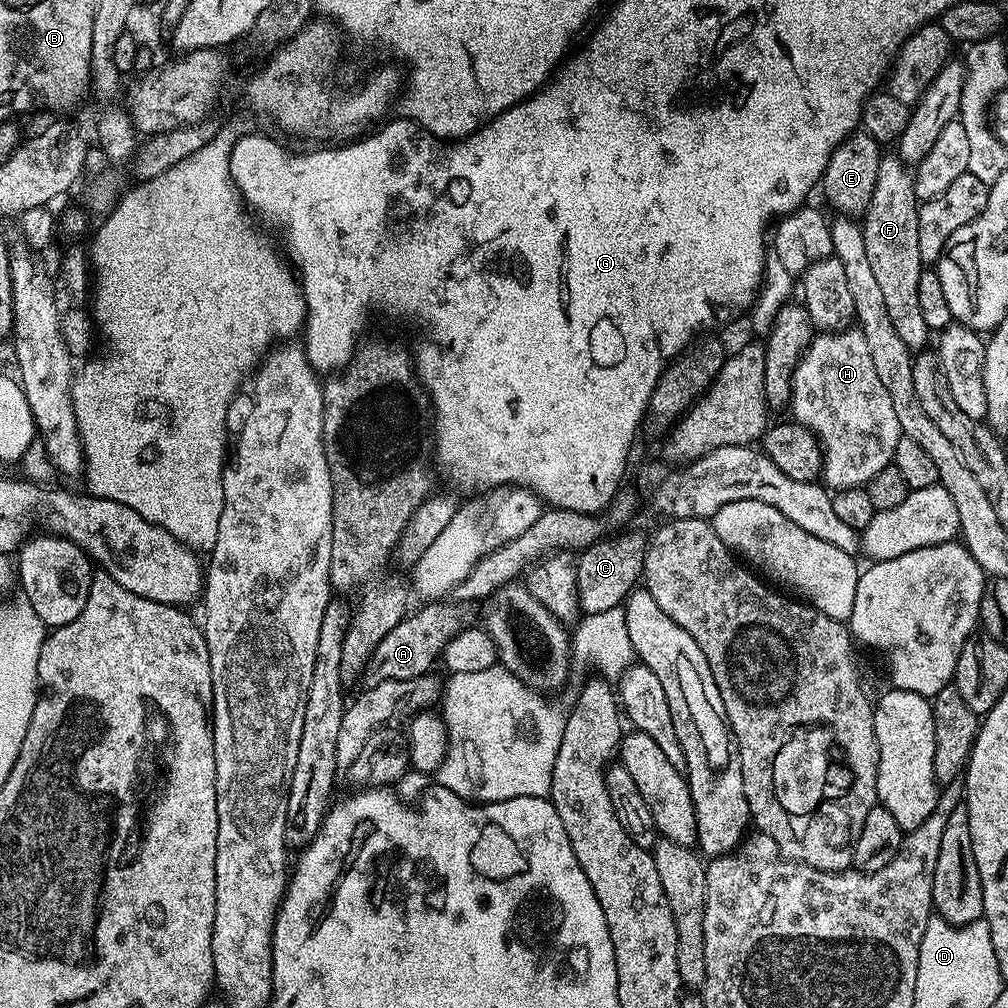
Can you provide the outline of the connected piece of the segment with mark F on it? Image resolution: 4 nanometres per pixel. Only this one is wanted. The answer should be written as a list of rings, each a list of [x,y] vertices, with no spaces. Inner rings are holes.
[[[881,155],[878,162],[878,182],[874,182],[874,194],[870,198],[870,206],[862,217],[864,241],[866,242],[866,258],[870,258],[870,266],[874,270],[874,279],[882,289],[882,298],[886,301],[886,310],[890,313],[890,322],[894,322],[894,331],[898,338],[906,342],[909,350],[924,350],[929,347],[930,329],[922,318],[922,309],[918,307],[918,278],[922,271],[922,261],[918,254],[918,214],[920,209],[916,199],[916,185],[909,165],[899,155]]]

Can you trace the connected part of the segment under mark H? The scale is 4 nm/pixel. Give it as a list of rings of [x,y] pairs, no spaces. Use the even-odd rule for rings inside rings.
[[[849,326],[838,332],[825,332],[817,335],[815,339],[813,339],[812,344],[806,350],[806,354],[798,362],[798,366],[794,370],[792,398],[790,401],[790,409],[791,408],[791,419],[804,428],[812,429],[813,434],[815,434],[817,440],[820,442],[822,449],[822,480],[829,489],[839,490],[842,488],[865,487],[872,481],[874,474],[878,474],[878,470],[887,468],[892,464],[894,450],[898,446],[902,433],[898,426],[898,418],[894,415],[894,402],[890,402],[890,390],[886,390],[882,378],[878,378],[878,370],[874,370],[874,358],[870,358],[870,346],[866,346],[866,338],[863,333],[860,332],[859,327]]]

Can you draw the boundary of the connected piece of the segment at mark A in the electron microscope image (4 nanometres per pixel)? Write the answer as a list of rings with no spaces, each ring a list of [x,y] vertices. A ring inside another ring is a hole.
[[[428,602],[416,613],[405,615],[404,619],[378,642],[378,646],[372,651],[372,658],[368,661],[366,676],[372,684],[383,680],[409,680],[431,673],[432,663],[441,659],[444,645],[469,627],[468,620],[469,605],[464,602]],[[413,615],[413,616],[412,616]]]

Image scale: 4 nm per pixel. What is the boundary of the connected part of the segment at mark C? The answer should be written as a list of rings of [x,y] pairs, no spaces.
[[[628,532],[612,541],[601,539],[583,549],[576,558],[576,589],[580,599],[580,611],[584,614],[602,614],[602,610],[619,608],[628,599],[628,593],[637,587],[644,575],[644,550],[646,536],[640,532]]]

